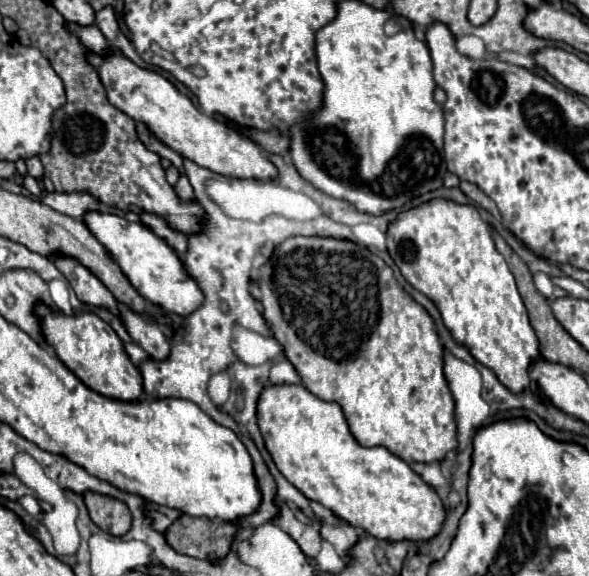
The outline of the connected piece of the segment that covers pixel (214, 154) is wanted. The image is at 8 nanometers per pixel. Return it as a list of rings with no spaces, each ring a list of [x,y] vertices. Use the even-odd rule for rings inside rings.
[[[90,53],[88,59],[100,73],[100,79],[108,93],[108,101],[120,111],[124,111],[128,117],[146,123],[148,129],[162,143],[166,143],[182,157],[224,177],[256,181],[268,181],[278,177],[278,167],[274,167],[270,157],[264,155],[264,151],[252,139],[244,137],[240,131],[228,127],[226,123],[220,123],[214,117],[208,117],[198,111],[186,95],[178,93],[178,89],[156,71],[142,69],[124,55],[100,57]]]

